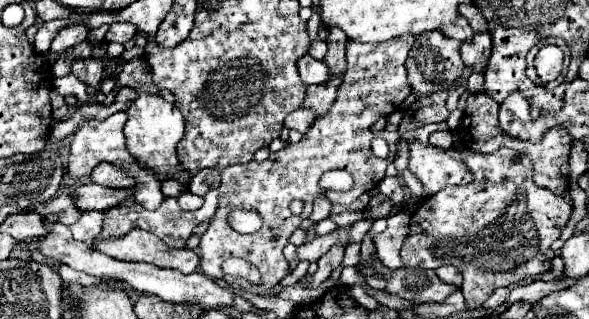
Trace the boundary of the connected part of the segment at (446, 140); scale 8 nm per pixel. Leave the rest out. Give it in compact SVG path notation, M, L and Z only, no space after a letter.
M434 131L430 135L430 145L440 147L440 149L450 149L452 147L452 135L450 131Z

